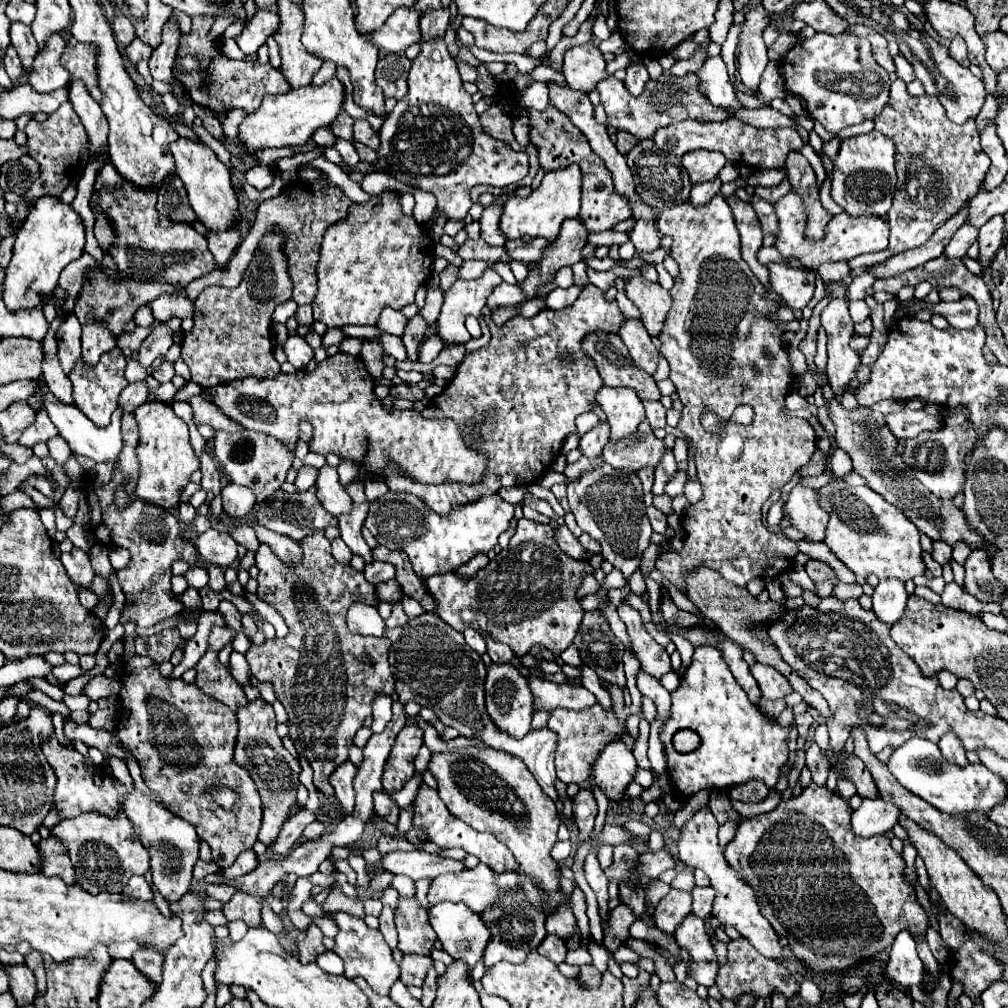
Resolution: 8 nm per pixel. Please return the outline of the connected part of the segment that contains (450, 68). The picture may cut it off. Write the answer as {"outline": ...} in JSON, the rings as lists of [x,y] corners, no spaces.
{"outline":[[[443,39],[421,43],[421,53],[417,59],[413,59],[407,83],[409,83],[409,91],[407,91],[405,99],[395,105],[395,109],[387,115],[387,119],[383,123],[381,147],[377,151],[373,151],[369,147],[359,145],[357,153],[359,153],[361,161],[373,163],[375,159],[385,157],[389,161],[389,169],[387,169],[389,175],[393,175],[395,179],[399,179],[411,187],[431,191],[437,197],[437,209],[447,213],[449,219],[465,219],[465,215],[469,213],[469,207],[473,205],[471,197],[469,197],[469,189],[473,185],[479,185],[479,183],[491,185],[493,183],[495,187],[507,187],[507,185],[519,183],[527,175],[527,171],[529,171],[527,153],[513,151],[509,147],[509,143],[505,143],[505,141],[495,143],[495,139],[489,137],[489,133],[485,133],[481,129],[479,115],[473,109],[471,95],[463,89],[463,83],[461,83],[461,77],[457,71],[457,63],[449,55]]]}

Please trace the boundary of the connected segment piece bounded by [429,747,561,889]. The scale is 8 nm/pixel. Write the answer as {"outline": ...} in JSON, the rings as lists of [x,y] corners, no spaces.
{"outline":[[[457,749],[453,753],[435,753],[429,761],[429,771],[437,781],[439,797],[445,807],[461,821],[471,825],[475,831],[493,833],[499,841],[503,841],[513,857],[519,861],[521,869],[533,877],[533,881],[541,881],[545,889],[561,889],[559,887],[559,863],[551,857],[551,849],[557,843],[557,827],[559,827],[559,811],[553,799],[539,787],[535,777],[525,769],[525,763],[511,753],[497,749]]]}

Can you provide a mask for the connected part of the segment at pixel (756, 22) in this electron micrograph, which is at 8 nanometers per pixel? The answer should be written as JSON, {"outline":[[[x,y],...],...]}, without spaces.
{"outline":[[[759,3],[753,5],[745,13],[745,21],[739,33],[739,47],[737,47],[737,71],[747,89],[755,89],[759,85],[761,73],[767,65],[767,47],[763,43],[763,29],[769,25],[771,13]]]}

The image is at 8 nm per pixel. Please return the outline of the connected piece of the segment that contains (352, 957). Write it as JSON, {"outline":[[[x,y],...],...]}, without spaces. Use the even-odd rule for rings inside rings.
{"outline":[[[309,899],[303,905],[303,911],[307,911],[307,915],[317,915],[317,917],[329,917],[335,921],[335,925],[339,927],[337,935],[335,935],[335,945],[333,945],[333,953],[337,953],[343,963],[345,963],[345,977],[353,979],[353,977],[363,977],[371,989],[379,995],[389,995],[391,985],[399,979],[399,965],[393,961],[393,951],[391,947],[385,943],[383,935],[379,929],[371,929],[367,927],[367,923],[359,917],[347,915],[347,913],[325,913],[321,909],[321,905],[317,905],[313,899]]]}

